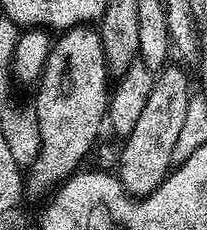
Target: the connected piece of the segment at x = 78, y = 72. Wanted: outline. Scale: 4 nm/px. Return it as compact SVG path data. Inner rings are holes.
M90 26L67 28L59 35L62 36L59 40L55 39L51 43L46 64L36 84L38 93L32 97L40 126L40 154L28 165L28 175L24 180L24 192L27 197L42 196L45 192L53 193L64 181L69 180L83 167L82 159L97 142L98 131L104 128L104 121L108 116L108 73L101 35L92 29Z

